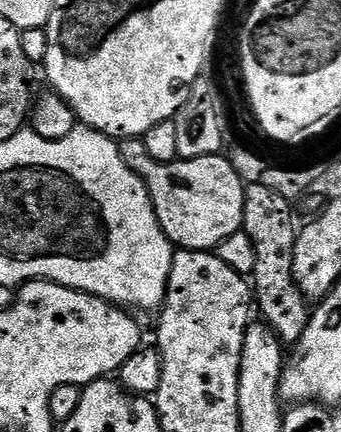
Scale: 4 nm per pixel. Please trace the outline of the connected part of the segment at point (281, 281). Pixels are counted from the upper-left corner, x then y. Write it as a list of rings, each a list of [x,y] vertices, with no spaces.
[[[253,180],[253,183],[250,181],[245,187],[243,229],[247,236],[251,236],[257,256],[255,272],[251,275],[255,306],[263,321],[285,344],[300,341],[303,332],[309,327],[311,313],[310,303],[298,288],[293,271],[293,249],[299,233],[299,222],[293,219],[293,208],[292,201],[271,191],[259,180]]]

